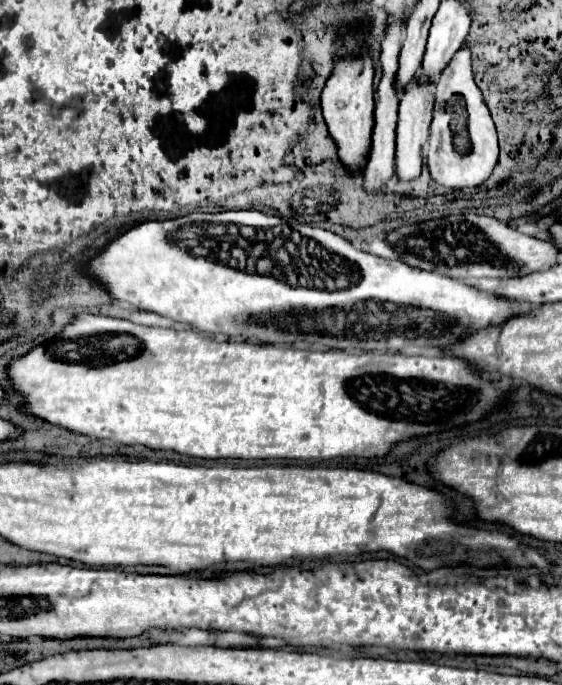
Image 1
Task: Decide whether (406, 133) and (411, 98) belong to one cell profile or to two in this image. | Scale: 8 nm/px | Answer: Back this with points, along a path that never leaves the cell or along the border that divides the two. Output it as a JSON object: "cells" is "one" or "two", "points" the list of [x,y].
{"cells":"one","points":[[408,116]]}

